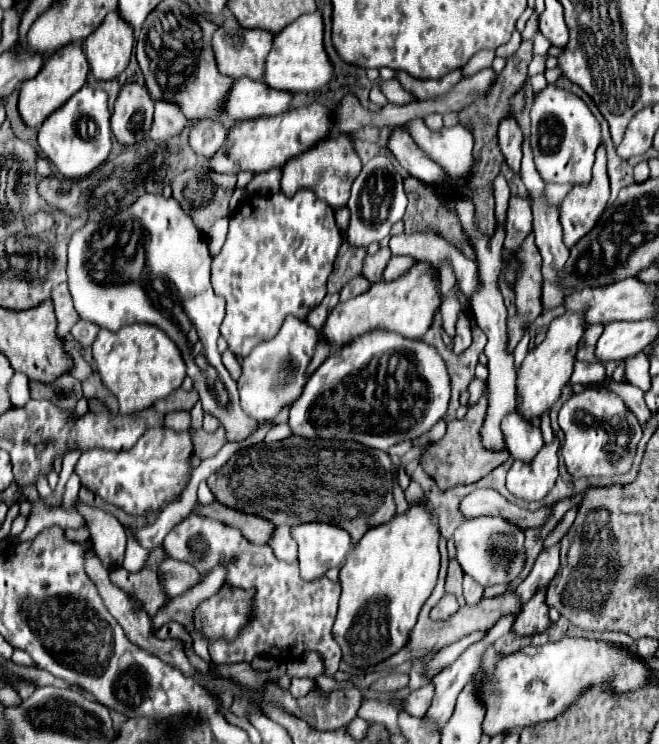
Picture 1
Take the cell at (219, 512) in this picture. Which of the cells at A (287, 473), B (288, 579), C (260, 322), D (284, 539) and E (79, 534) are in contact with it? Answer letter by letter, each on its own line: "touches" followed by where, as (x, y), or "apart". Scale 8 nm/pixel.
A: touches (247, 512)
B: touches (230, 526)
C: apart
D: touches (270, 535)
E: apart

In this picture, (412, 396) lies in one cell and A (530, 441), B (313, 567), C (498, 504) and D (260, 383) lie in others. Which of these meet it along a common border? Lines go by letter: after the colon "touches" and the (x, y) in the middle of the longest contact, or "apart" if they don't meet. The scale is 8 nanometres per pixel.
A: apart
B: apart
C: apart
D: touches (300, 393)

